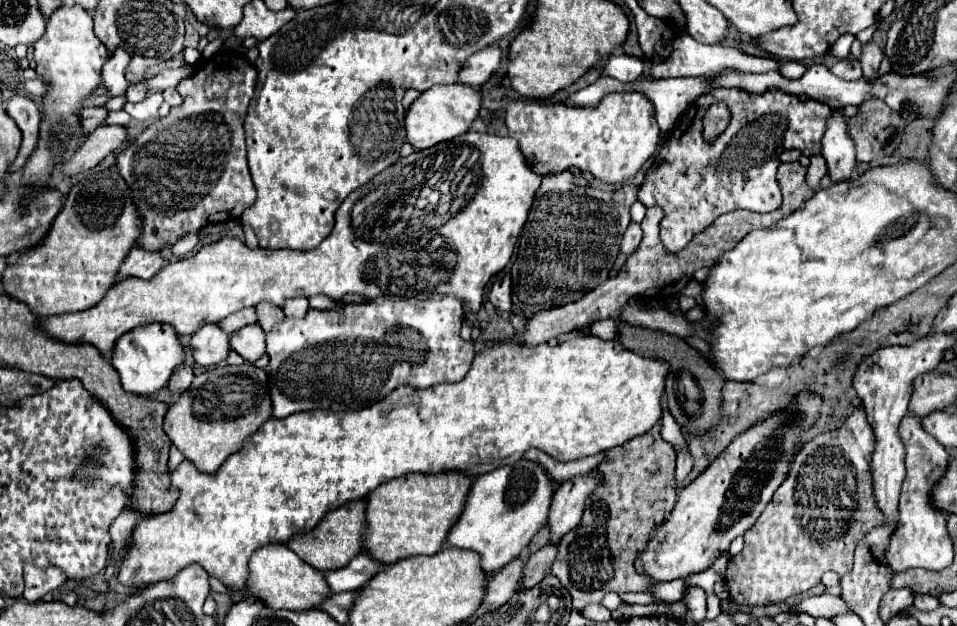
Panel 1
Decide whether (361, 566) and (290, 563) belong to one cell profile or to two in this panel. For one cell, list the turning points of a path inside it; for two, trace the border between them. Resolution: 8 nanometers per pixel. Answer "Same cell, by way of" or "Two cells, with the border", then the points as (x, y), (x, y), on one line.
Two cells, with the border (324, 573), (327, 584), (329, 584), (332, 593)

